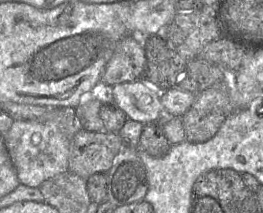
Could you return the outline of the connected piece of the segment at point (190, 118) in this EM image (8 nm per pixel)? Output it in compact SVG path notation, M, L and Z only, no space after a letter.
M227 79L201 88L190 108L181 116L185 141L201 143L209 140L233 111Z

